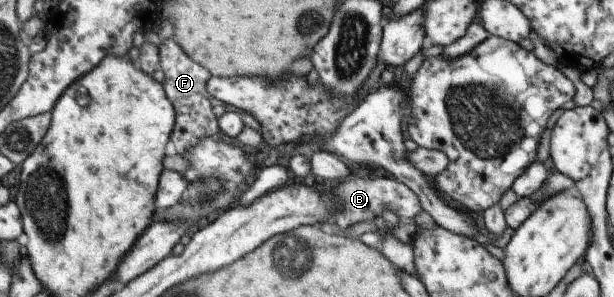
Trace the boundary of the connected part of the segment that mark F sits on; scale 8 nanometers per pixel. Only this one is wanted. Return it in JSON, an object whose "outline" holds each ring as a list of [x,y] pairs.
{"outline":[[[173,37],[160,43],[158,56],[158,67],[163,73],[163,82],[160,86],[173,106],[175,114],[170,140],[177,155],[182,155],[185,150],[195,146],[202,138],[217,137],[220,131],[216,117],[211,112],[209,99],[207,99],[206,81],[211,75],[187,57]]]}

